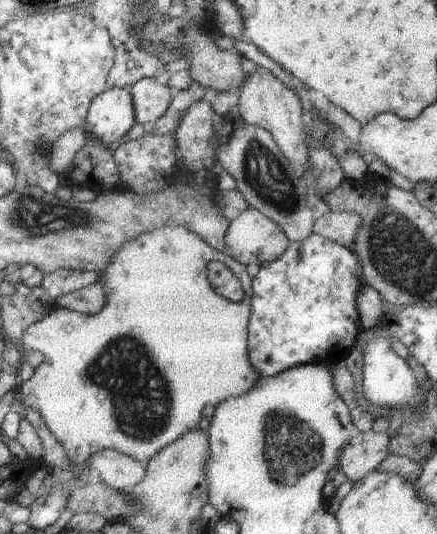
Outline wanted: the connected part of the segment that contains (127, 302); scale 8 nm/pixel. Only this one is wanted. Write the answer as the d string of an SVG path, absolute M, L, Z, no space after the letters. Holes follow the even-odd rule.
M166 226L155 230L155 232L147 232L147 234L139 236L137 240L133 240L133 242L128 242L115 254L115 258L111 260L107 270L102 272L100 282L105 286L109 300L105 310L102 310L99 314L89 316L71 309L57 310L57 306L54 306L51 316L47 316L45 320L40 320L37 324L31 326L27 330L27 334L25 334L25 338L23 338L23 347L29 350L41 351L45 354L45 362L35 370L35 374L29 381L23 382L22 398L25 400L26 405L37 408L45 416L45 420L53 434L67 448L67 454L69 454L71 462L77 464L79 468L91 469L90 460L99 450L117 450L117 452L122 452L139 461L148 463L164 448L177 442L191 430L199 429L201 420L203 420L203 412L205 412L205 408L209 404L218 407L219 404L223 404L229 398L239 398L239 396L247 394L253 386L261 382L262 374L253 366L249 350L250 326L253 317L254 278L249 275L247 265L241 264L239 260L235 260L235 258L224 254L220 250L215 250L205 238L191 232L190 228ZM215 261L227 264L233 270L233 274L241 280L241 284L243 284L247 293L243 302L233 302L215 292L215 288L209 282L209 264Z

